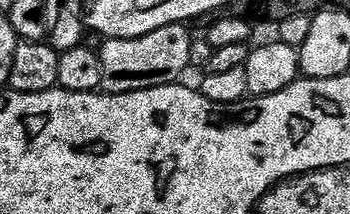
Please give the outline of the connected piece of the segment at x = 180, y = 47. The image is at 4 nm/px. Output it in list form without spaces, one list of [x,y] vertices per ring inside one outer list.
[[[174,23],[161,29],[153,29],[153,33],[145,33],[145,37],[104,38],[103,47],[98,48],[101,57],[102,90],[109,95],[120,95],[180,82],[184,78],[182,75],[191,67],[193,35],[192,32],[187,32],[187,29],[182,23]]]

